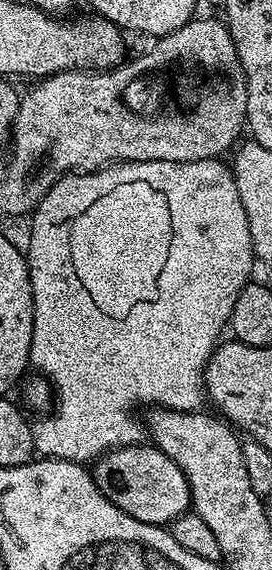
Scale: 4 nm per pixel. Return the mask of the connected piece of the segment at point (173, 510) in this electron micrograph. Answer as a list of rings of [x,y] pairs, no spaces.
[[[137,445],[135,447],[115,447],[113,451],[107,451],[95,460],[91,468],[93,479],[96,481],[96,488],[105,495],[122,513],[134,517],[143,523],[154,523],[157,525],[171,525],[179,515],[185,515],[192,506],[192,490],[186,481],[186,473],[166,457],[155,445]]]

